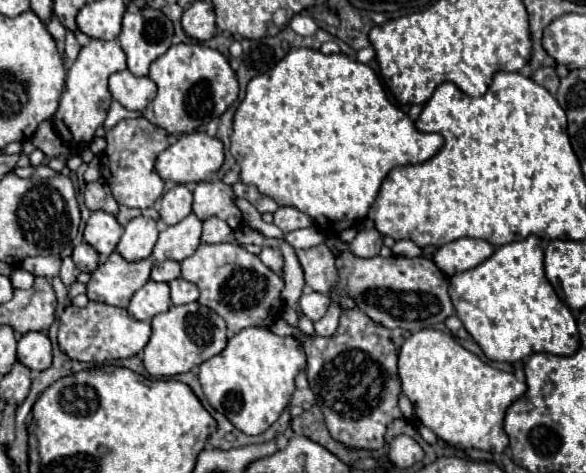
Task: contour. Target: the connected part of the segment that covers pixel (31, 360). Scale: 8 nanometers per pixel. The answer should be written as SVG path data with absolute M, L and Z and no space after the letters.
M28 332L18 342L20 362L30 370L44 370L52 364L52 344L44 332Z

